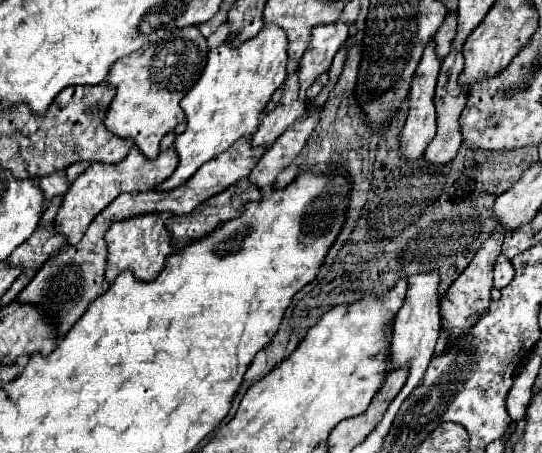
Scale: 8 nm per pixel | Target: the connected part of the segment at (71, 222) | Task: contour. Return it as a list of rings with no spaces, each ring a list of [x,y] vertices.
[[[136,146],[128,152],[126,158],[122,158],[118,164],[98,164],[94,162],[82,176],[78,176],[68,194],[64,196],[64,202],[56,214],[54,228],[58,234],[66,236],[68,244],[78,244],[90,226],[90,222],[96,218],[100,210],[104,210],[118,194],[122,192],[148,192],[156,190],[158,184],[162,184],[178,166],[178,154],[174,148],[168,148],[166,152],[160,152],[158,158],[148,160]]]

